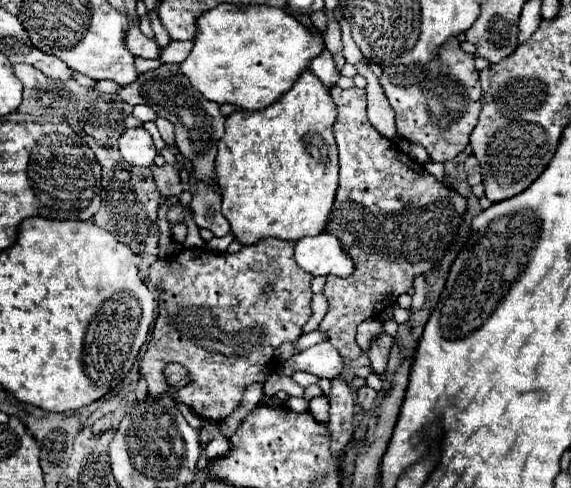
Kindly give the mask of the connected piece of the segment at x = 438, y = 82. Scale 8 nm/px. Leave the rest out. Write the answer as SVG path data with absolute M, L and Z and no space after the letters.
M456 37L448 39L440 47L438 59L428 65L386 67L380 85L396 111L396 129L404 139L422 145L436 163L444 163L464 151L482 103L474 57L460 49Z

